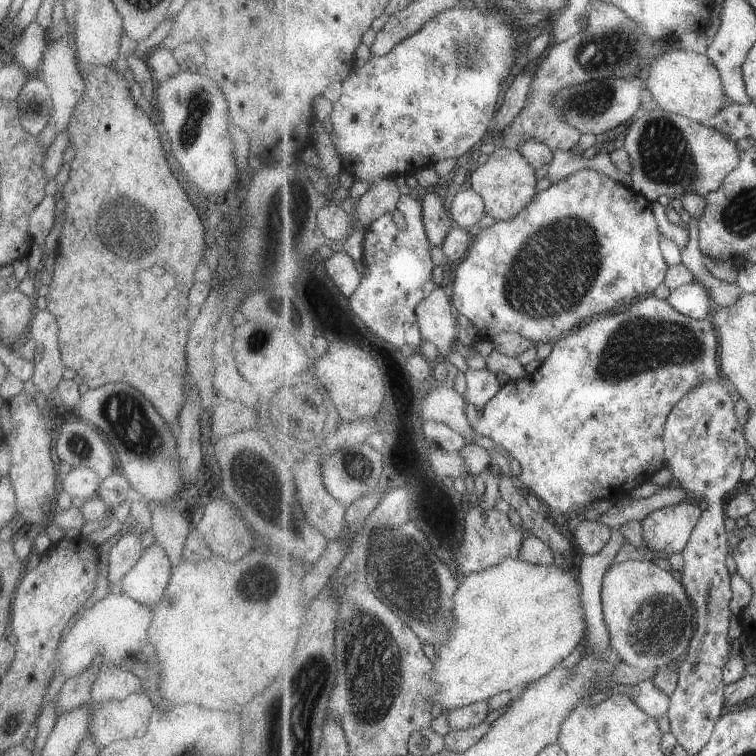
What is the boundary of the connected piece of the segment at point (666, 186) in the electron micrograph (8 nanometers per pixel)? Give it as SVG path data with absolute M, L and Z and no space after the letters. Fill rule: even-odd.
M658 107L645 111L643 116L632 122L624 140L623 148L631 156L631 169L629 170L632 179L631 187L639 194L644 194L650 201L657 201L663 195L682 199L685 194L689 194L689 191L706 196L719 190L725 178L740 165L742 152L737 150L736 143L737 140L729 138L727 134L721 134L721 130L709 128L693 119Z

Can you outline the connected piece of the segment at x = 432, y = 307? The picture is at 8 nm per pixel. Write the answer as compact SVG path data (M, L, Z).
M443 285L438 286L417 306L420 329L424 340L434 344L441 358L451 353L451 344L455 344L458 336L458 313L453 301Z

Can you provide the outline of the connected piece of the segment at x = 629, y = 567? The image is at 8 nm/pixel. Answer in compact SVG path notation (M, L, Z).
M651 560L623 561L613 565L604 576L602 598L611 644L626 666L635 666L642 674L652 675L688 651L696 633L696 609L679 575L659 568Z

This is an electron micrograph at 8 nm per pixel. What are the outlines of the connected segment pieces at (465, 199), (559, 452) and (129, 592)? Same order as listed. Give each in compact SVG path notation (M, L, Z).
M471 186L461 188L451 201L449 212L455 224L475 231L477 222L486 215L485 200Z
M654 295L643 296L633 302L629 308L622 312L607 313L580 325L577 330L553 343L551 356L534 373L526 373L520 379L510 380L484 407L468 404L467 414L471 426L476 432L490 438L498 446L503 448L521 466L519 481L531 488L544 501L550 511L562 512L568 515L575 512L581 506L593 504L599 500L611 500L619 502L623 496L631 494L637 486L651 479L653 475L661 475L665 462L665 423L669 414L676 408L680 400L683 400L695 386L701 382L717 382L719 378L719 366L717 366L717 348L719 348L719 336L714 323L708 319L696 320L687 314L681 314L667 298L659 299Z
M152 543L143 551L139 560L123 574L121 592L146 607L159 602L171 576L171 563L163 549Z

